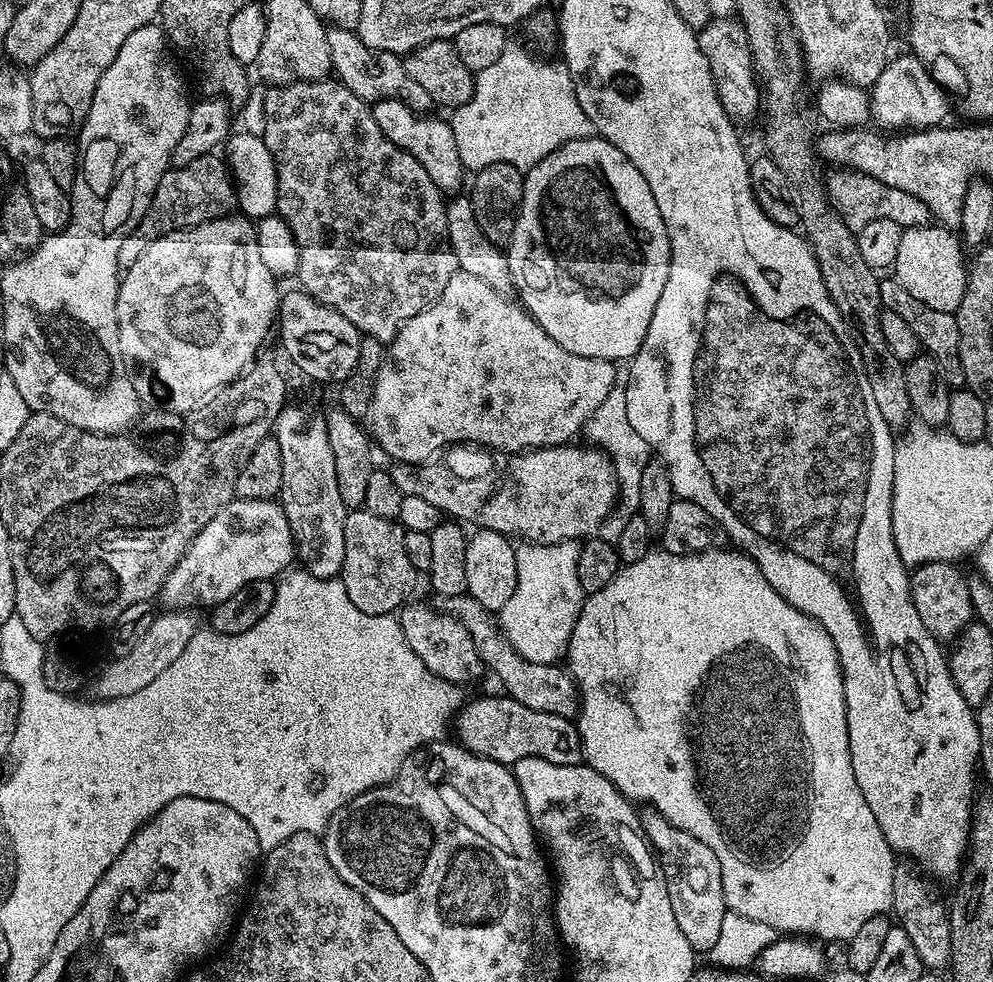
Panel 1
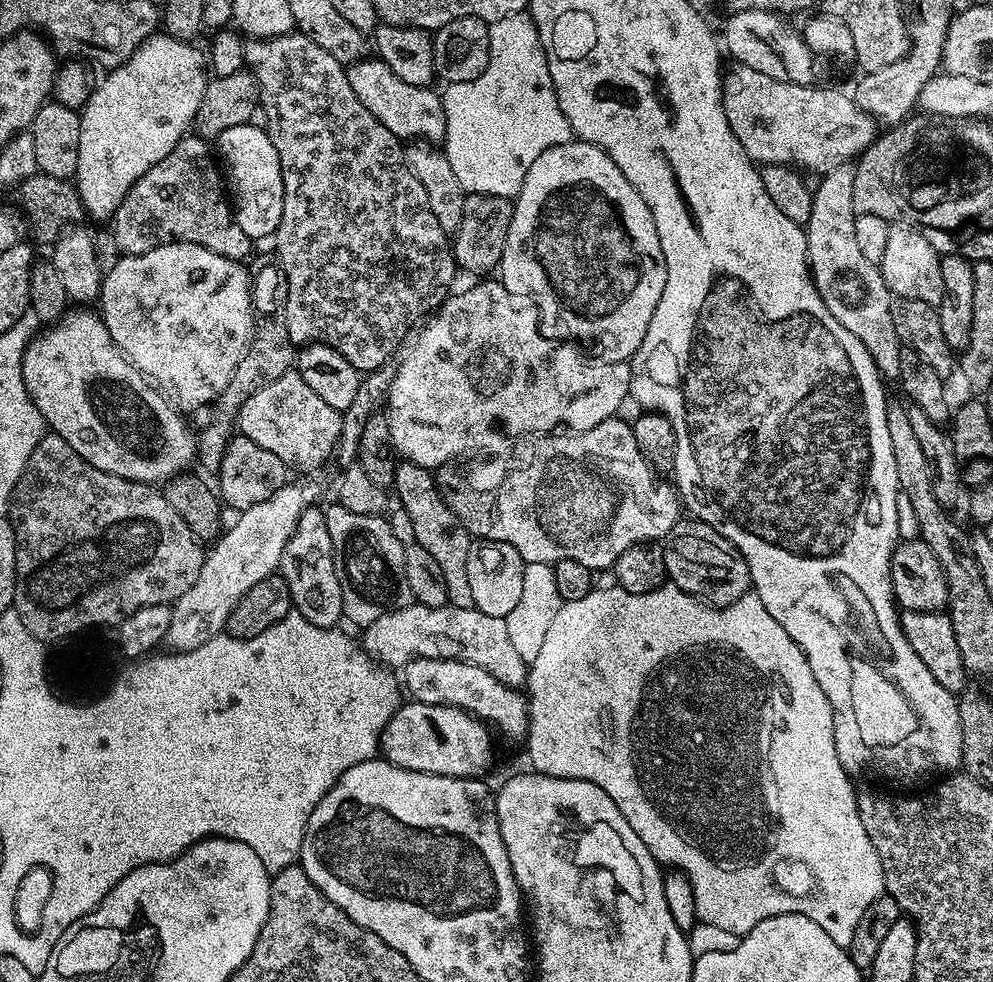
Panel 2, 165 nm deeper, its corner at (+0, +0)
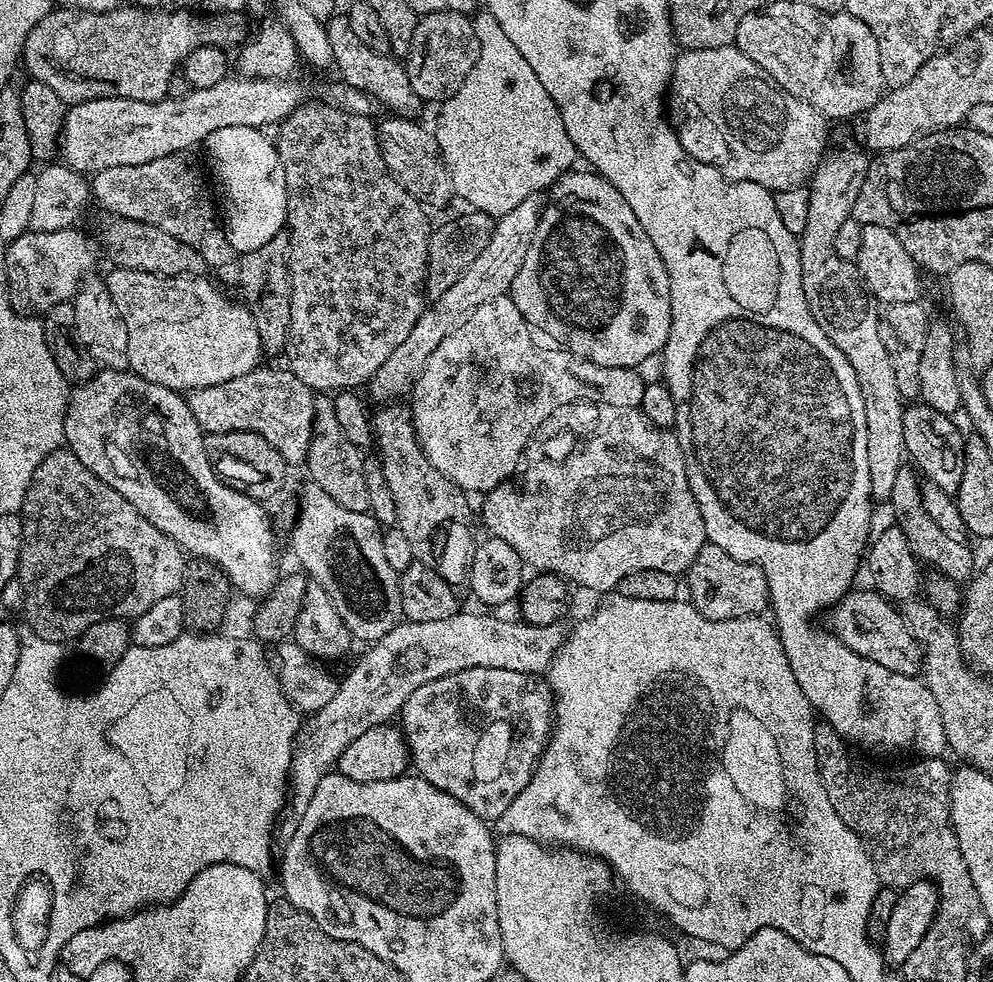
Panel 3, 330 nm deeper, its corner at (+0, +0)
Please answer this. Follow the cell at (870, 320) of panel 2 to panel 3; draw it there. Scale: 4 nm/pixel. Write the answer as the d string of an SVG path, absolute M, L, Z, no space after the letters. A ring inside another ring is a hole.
M863 147L860 148L836 148L833 152L831 149L821 160L816 171L812 173L810 183L807 185L810 194L810 211L806 230L802 230L798 239L802 266L802 290L806 294L810 314L814 314L818 326L826 330L830 342L838 346L842 354L846 354L850 366L854 366L858 386L862 390L862 406L866 406L866 462L870 462L870 486L873 497L877 501L884 502L892 495L894 478L898 478L898 470L906 456L902 430L906 401L898 390L898 378L894 378L894 366L890 362L890 354L880 337L880 312L877 305L868 289L864 287L860 274L856 271L855 263L836 253L838 229L842 226L842 222L846 222L851 217L854 198L858 198L858 190L862 190L862 182L868 173L870 156Z

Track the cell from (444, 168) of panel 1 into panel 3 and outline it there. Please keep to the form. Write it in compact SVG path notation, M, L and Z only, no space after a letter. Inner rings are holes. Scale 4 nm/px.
M336 14L327 21L328 33L330 34L330 46L332 47L332 62L335 71L340 71L339 79L349 84L352 88L362 90L371 96L377 105L385 104L389 113L405 118L419 117L422 101L418 94L414 94L410 87L410 78L406 74L403 63L397 57L388 52L370 50L350 30L347 15Z

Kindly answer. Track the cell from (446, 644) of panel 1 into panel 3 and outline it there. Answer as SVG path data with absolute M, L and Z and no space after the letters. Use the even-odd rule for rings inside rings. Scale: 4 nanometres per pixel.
M475 668L474 670L458 670L458 674L446 674L445 677L437 678L415 690L410 698L406 699L404 708L398 715L399 723L402 725L404 739L408 742L410 753L410 764L413 769L426 782L438 786L446 794L450 794L458 802L462 802L474 814L478 814L486 822L499 821L500 815L526 790L526 786L532 781L536 767L540 764L540 756L548 744L554 727L554 697L551 688L543 679L527 672L518 670L494 670L493 668Z

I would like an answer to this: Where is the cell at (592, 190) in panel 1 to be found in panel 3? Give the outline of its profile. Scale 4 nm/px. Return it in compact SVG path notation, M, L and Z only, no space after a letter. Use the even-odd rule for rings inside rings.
M569 170L552 185L550 195L552 201L543 205L540 213L538 228L534 230L534 242L530 242L530 250L526 250L526 262L522 262L522 270L512 283L510 293L512 301L522 310L522 314L528 319L529 324L537 333L543 334L549 341L555 342L559 347L568 349L573 356L579 356L582 360L589 360L598 366L610 366L611 368L636 368L643 360L648 360L652 355L663 349L666 338L670 334L670 282L666 274L666 266L654 250L654 242L642 230L642 222L634 218L634 210L630 210L630 202L618 194L618 190L604 176L595 170L588 172L576 172Z

